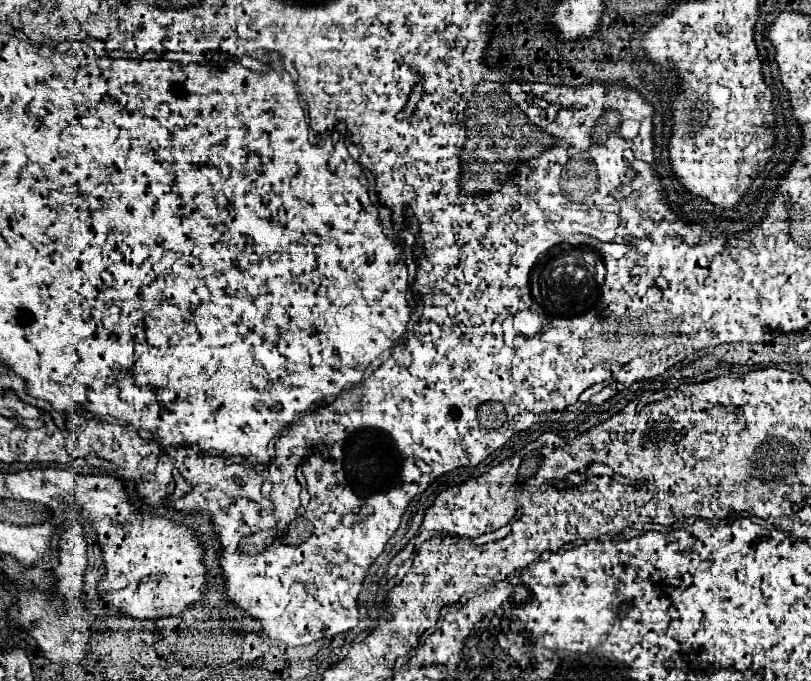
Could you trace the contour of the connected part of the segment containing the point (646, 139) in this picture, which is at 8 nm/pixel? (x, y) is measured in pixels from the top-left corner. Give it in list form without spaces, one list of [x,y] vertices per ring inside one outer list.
[[[638,135],[636,139],[632,139],[630,149],[634,153],[634,159],[640,159],[648,165],[654,163],[654,137],[652,135]]]

